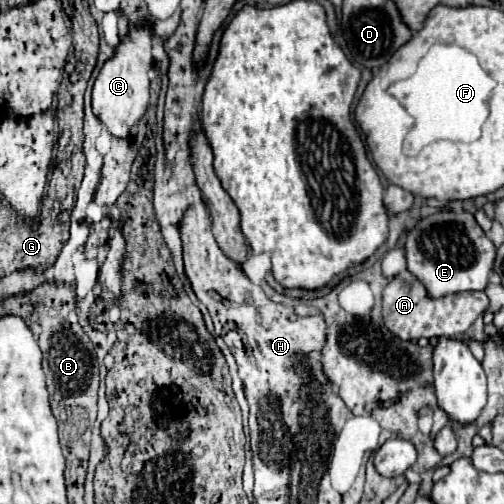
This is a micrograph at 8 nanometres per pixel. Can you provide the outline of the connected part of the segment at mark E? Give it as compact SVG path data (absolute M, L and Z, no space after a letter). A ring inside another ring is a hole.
M444 208L418 222L406 236L406 260L408 270L426 286L430 298L444 298L446 294L484 290L488 274L496 258L496 246L478 226L470 212L454 212Z

